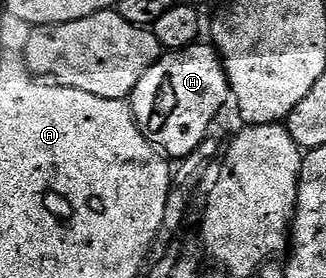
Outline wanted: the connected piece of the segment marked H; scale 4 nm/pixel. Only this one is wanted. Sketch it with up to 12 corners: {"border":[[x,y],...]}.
{"border":[[214,44],[164,52],[129,98],[171,159],[232,100]]}

